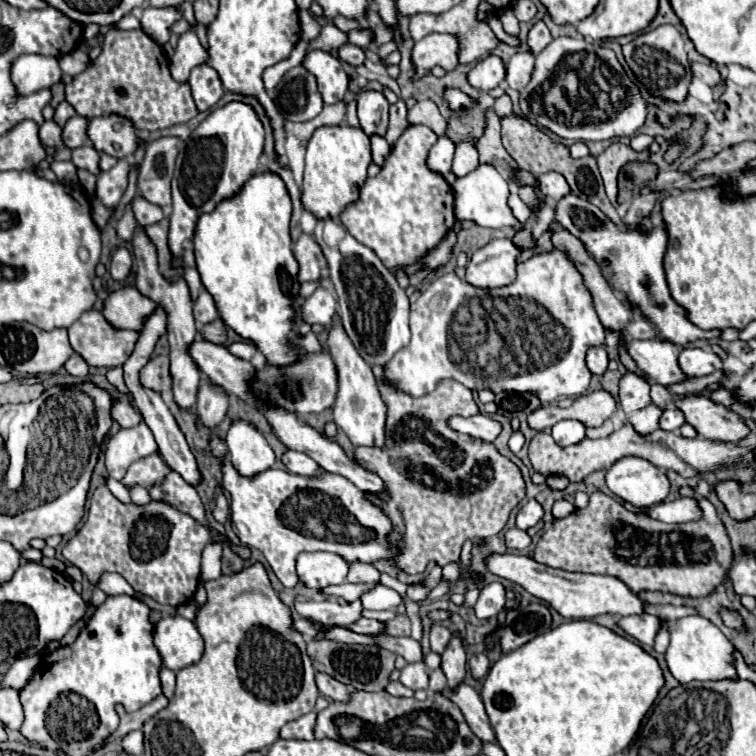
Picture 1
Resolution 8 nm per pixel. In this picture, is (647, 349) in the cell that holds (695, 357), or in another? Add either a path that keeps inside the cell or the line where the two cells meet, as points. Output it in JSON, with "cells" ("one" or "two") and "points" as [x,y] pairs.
{"cells":"two","points":[[681,348],[678,362],[680,368],[682,368],[682,370],[689,377]]}

